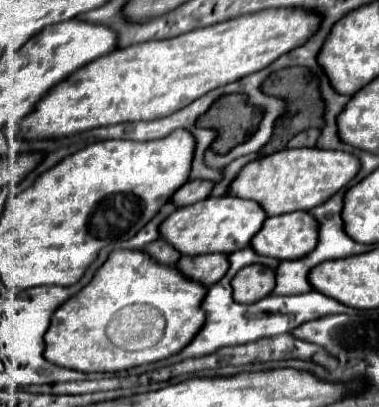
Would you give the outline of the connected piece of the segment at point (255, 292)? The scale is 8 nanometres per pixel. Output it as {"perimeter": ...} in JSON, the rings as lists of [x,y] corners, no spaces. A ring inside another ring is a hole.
{"perimeter":[[[247,265],[235,275],[231,285],[237,303],[255,303],[273,291],[275,271],[265,265]]]}

